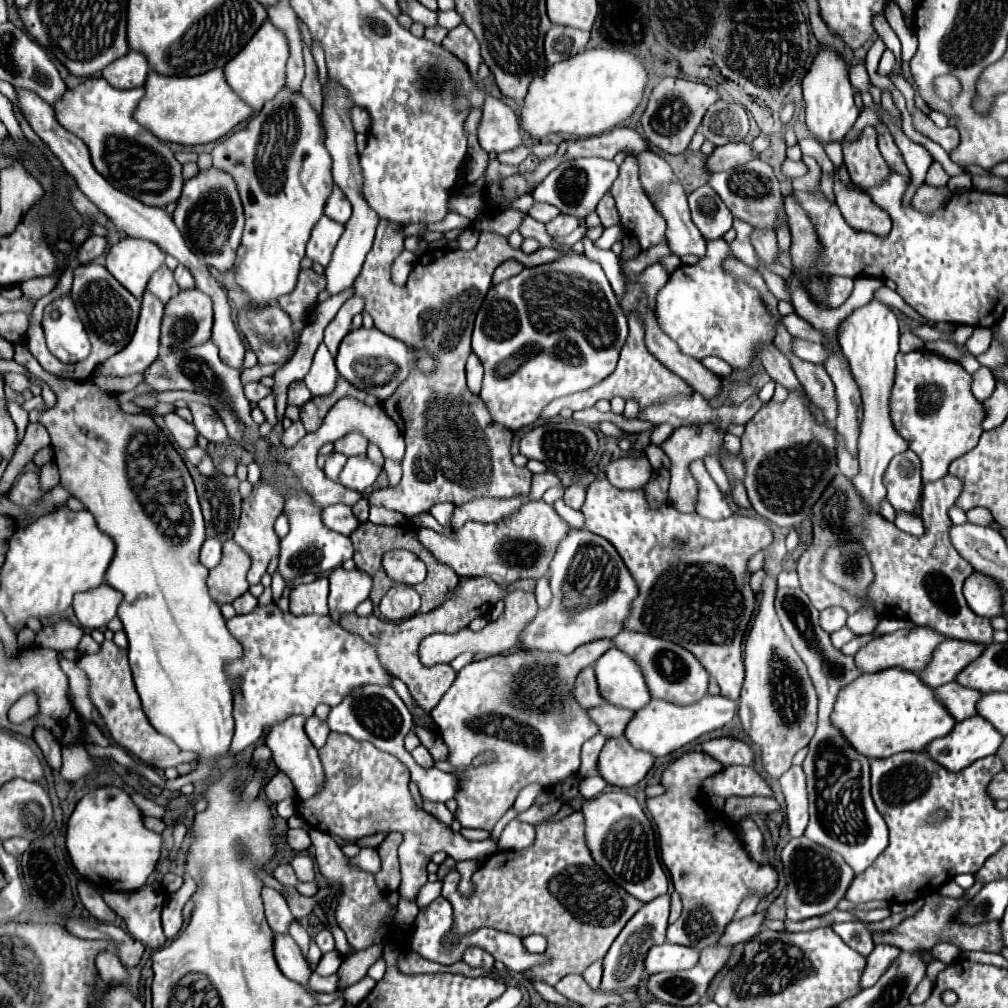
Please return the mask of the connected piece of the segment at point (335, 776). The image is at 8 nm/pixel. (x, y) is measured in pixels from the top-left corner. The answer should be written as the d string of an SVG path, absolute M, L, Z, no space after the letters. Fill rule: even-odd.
M329 733L327 745L319 749L319 759L325 771L323 789L311 797L311 801L297 799L297 815L311 827L329 835L337 835L347 841L355 841L375 833L399 831L407 839L407 865L401 865L401 895L415 899L421 885L427 883L427 863L437 851L445 851L457 861L475 859L485 861L497 851L497 843L467 841L461 833L455 833L449 825L441 823L431 813L419 809L409 793L409 771L393 755L375 749L367 741L355 741L349 735Z

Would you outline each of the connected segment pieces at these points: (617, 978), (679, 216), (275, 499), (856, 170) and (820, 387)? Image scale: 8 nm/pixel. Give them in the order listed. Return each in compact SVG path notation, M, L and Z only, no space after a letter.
M661 895L649 903L645 903L623 927L619 937L613 941L609 953L603 959L603 979L601 979L601 991L623 991L633 989L643 979L643 957L647 955L647 949L651 945L659 945L665 941L665 929L667 929L667 917L669 917L669 895Z
M665 185L665 191L657 199L657 207L667 221L667 245L671 253L683 255L705 255L705 239L693 225L687 205L687 195L681 185Z
M259 481L259 485L253 487L253 491L251 491L251 495L247 499L243 499L241 519L239 519L239 527L237 527L235 535L233 535L233 539L237 541L239 547L245 549L245 553L251 559L251 569L247 573L249 585L257 585L261 581L263 573L267 571L269 561L279 553L279 537L273 531L273 523L281 515L283 503L285 503L283 495L277 493L271 485L267 485L263 481Z
M865 127L855 143L847 143L845 151L851 181L861 189L881 185L887 179L887 173L891 173L877 149L877 131L873 127Z
M785 353L785 357L791 361L791 369L797 375L797 379L801 381L801 385L805 387L809 399L823 409L823 415L827 417L827 421L835 421L837 417L837 399L835 399L835 387L827 375L827 371L823 369L823 365L817 363L809 363L809 361L801 361L799 357L795 357L793 353Z

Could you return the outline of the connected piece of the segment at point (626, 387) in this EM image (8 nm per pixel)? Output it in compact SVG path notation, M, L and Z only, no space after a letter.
M629 313L627 315L627 323L629 323L629 337L627 337L627 343L621 349L619 363L617 363L615 371L607 379L603 379L601 383L597 383L595 387L589 387L589 389L579 391L575 395L567 395L567 397L561 397L561 399L555 399L555 401L547 403L545 409L543 409L543 413L541 413L541 417L545 417L545 419L557 417L563 407L569 407L573 411L587 409L587 407L593 407L599 399L611 401L613 397L623 397L625 401L633 399L633 401L639 403L641 411L647 409L647 405L659 405L659 401L667 401L667 397L677 397L677 395L691 397L693 389L681 377L677 377L675 373L667 371L665 365L661 361L657 361L649 353L649 349L647 349L647 345L643 341L643 337L645 337L645 333L643 333L643 321L639 321L639 317L635 317L635 313Z

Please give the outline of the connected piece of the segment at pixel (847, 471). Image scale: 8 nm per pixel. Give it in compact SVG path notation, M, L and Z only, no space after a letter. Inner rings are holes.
M837 439L837 465L839 465L839 471L849 479L853 479L859 473L857 457L851 457L851 453L847 453L841 439Z

